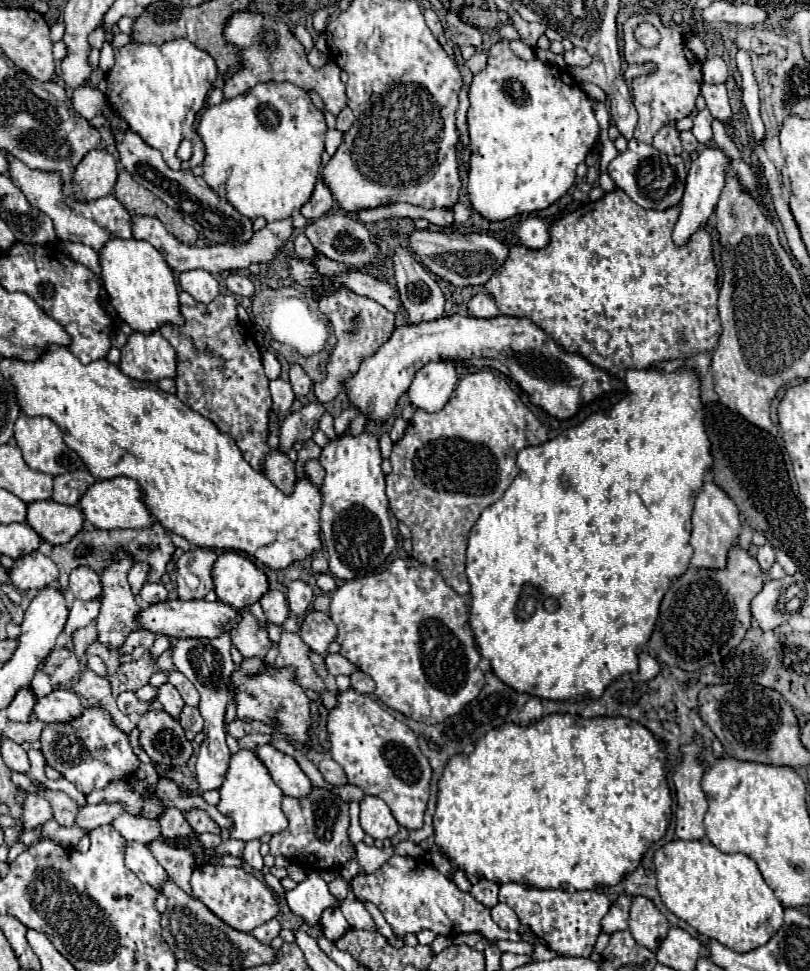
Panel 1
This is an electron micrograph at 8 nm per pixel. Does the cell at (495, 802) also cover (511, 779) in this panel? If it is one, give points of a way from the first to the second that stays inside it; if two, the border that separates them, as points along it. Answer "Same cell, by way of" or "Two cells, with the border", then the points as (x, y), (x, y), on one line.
Same cell, by way of (501, 791)

